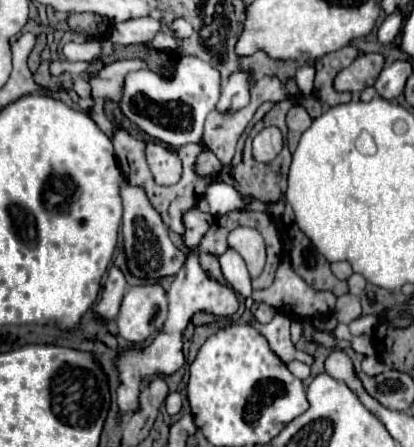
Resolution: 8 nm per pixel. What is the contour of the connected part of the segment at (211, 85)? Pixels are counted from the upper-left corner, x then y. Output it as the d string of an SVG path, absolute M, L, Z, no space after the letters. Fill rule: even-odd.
M184 56L174 66L172 76L162 76L152 72L150 68L142 68L136 72L128 72L122 84L120 96L120 112L134 122L148 136L168 144L200 144L204 146L204 120L214 110L220 96L220 76L206 64L194 56Z

